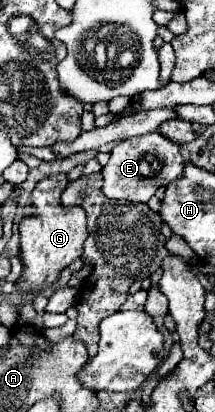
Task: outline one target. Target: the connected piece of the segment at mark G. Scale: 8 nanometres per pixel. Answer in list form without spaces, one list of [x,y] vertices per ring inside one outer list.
[[[67,175],[43,179],[33,191],[33,207],[39,211],[39,215],[25,217],[19,225],[19,235],[21,235],[19,251],[21,251],[23,271],[17,283],[23,293],[29,293],[33,289],[43,289],[45,285],[53,285],[61,275],[61,271],[83,255],[83,243],[87,239],[87,217],[83,209],[79,207],[65,209],[59,203],[67,183],[69,183]]]

